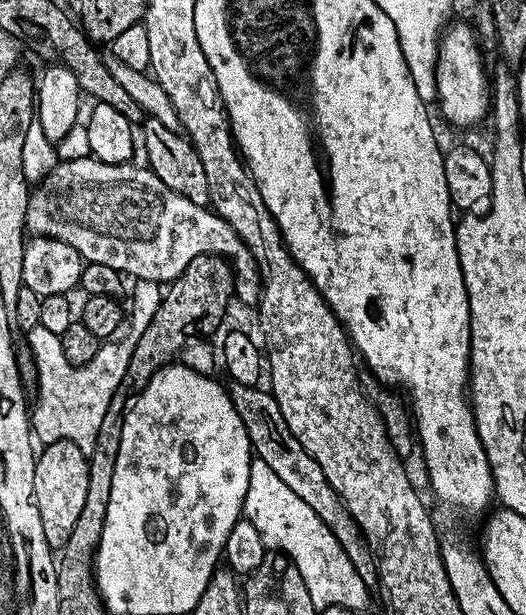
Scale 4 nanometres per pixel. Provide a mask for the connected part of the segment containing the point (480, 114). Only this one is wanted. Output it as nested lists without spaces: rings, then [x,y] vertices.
[[[468,23],[454,24],[443,31],[438,45],[438,65],[436,66],[436,103],[442,116],[458,128],[470,128],[482,119],[487,119],[492,108],[492,84],[486,81],[486,70],[482,62],[482,52],[478,33]]]

